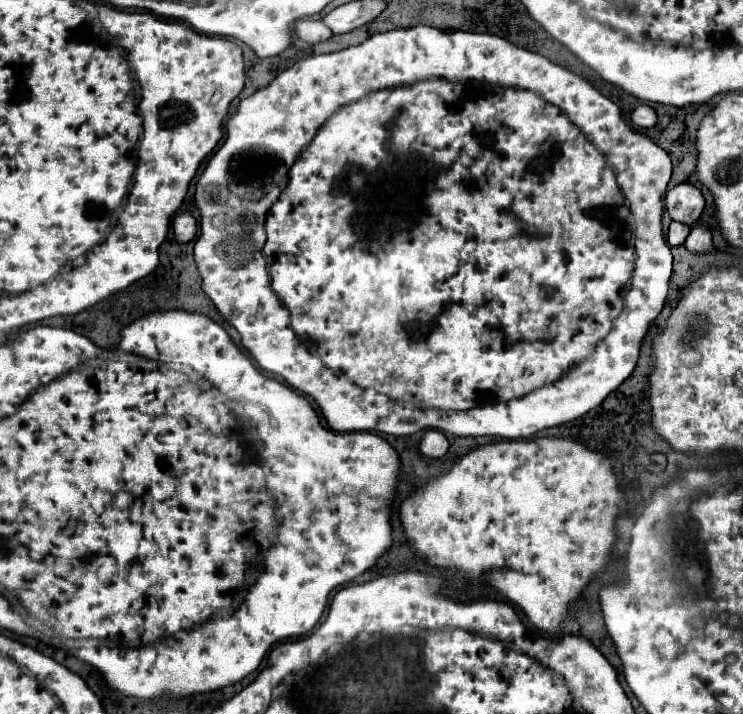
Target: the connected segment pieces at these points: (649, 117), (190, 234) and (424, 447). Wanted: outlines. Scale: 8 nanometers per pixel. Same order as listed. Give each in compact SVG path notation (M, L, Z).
M638 105L632 111L632 123L636 127L652 127L656 123L656 113L650 105Z
M180 213L174 217L174 235L178 243L190 243L196 237L196 219L190 213Z
M431 429L424 433L420 441L420 452L428 459L440 459L448 451L448 441L442 433Z

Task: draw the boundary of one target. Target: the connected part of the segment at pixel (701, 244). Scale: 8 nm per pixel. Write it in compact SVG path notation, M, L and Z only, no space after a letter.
M692 225L692 231L690 231L684 247L690 253L696 253L696 255L710 253L714 249L712 247L712 233L710 233L710 229L704 227L704 225Z

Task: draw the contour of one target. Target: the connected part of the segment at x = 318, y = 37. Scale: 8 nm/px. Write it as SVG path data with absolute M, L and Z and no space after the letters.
M304 19L296 23L296 35L300 37L300 41L308 43L308 45L316 45L322 43L326 39L332 37L332 31L320 21L320 19Z

